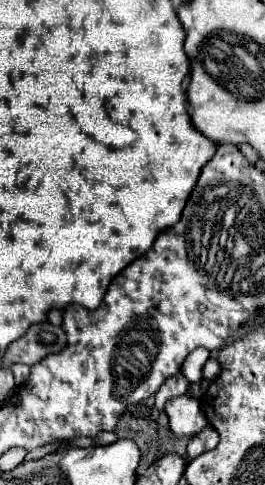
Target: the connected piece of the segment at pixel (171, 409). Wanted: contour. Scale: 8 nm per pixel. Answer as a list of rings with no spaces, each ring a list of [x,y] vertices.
[[[188,395],[174,397],[166,403],[164,409],[170,419],[173,436],[192,437],[208,425],[208,419],[200,409],[200,401],[194,397],[188,397]]]

